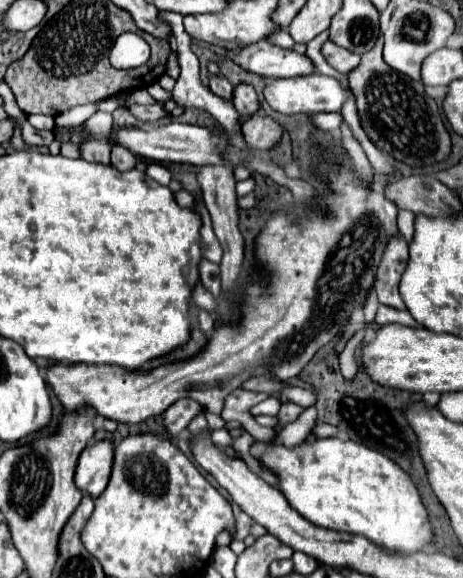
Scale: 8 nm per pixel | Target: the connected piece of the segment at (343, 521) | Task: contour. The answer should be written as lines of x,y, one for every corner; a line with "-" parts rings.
335,436
319,438
315,442
305,440
297,444
295,448
285,448
277,444
275,440
269,440
265,442
265,450
257,460
261,462
261,466
265,466
277,476
279,490
287,498
289,506
315,526
361,534
385,546
387,550
393,550
399,554
413,554
417,550
423,550
431,542
431,526
429,526
427,512
415,484
393,460
379,454
377,450
371,450
367,446
361,446
359,442
341,440

